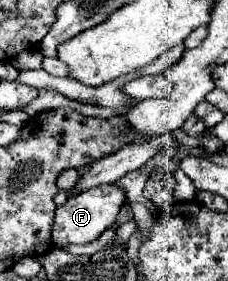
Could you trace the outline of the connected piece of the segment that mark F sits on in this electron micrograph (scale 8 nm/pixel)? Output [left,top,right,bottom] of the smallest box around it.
[53,184,125,246]

